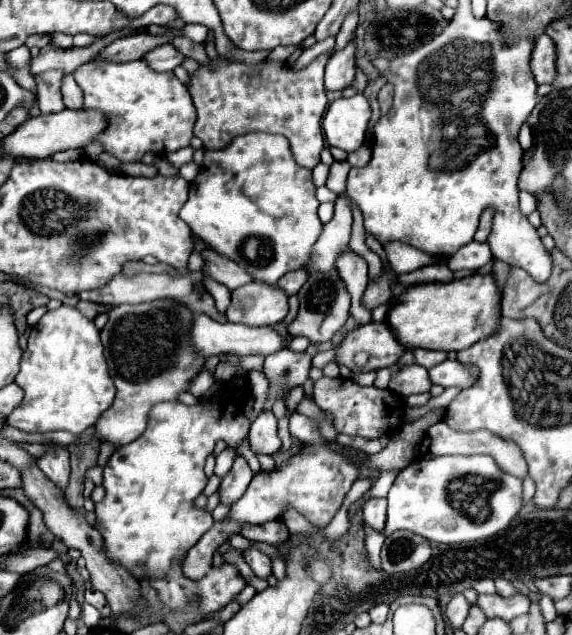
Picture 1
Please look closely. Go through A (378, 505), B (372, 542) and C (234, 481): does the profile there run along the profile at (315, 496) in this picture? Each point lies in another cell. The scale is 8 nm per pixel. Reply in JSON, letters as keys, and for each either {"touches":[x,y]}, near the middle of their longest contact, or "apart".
{"A":"apart","B":"apart","C":{"touches":[244,490]}}

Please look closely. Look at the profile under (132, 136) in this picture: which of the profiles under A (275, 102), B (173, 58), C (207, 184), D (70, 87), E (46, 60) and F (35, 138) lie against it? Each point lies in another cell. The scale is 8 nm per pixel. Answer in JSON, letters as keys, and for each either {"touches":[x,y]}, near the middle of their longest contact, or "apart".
{"A":{"touches":[195,110]},"B":{"touches":[155,69]},"C":"apart","D":{"touches":[79,88]},"E":{"touches":[82,64]},"F":{"touches":[104,115]}}

